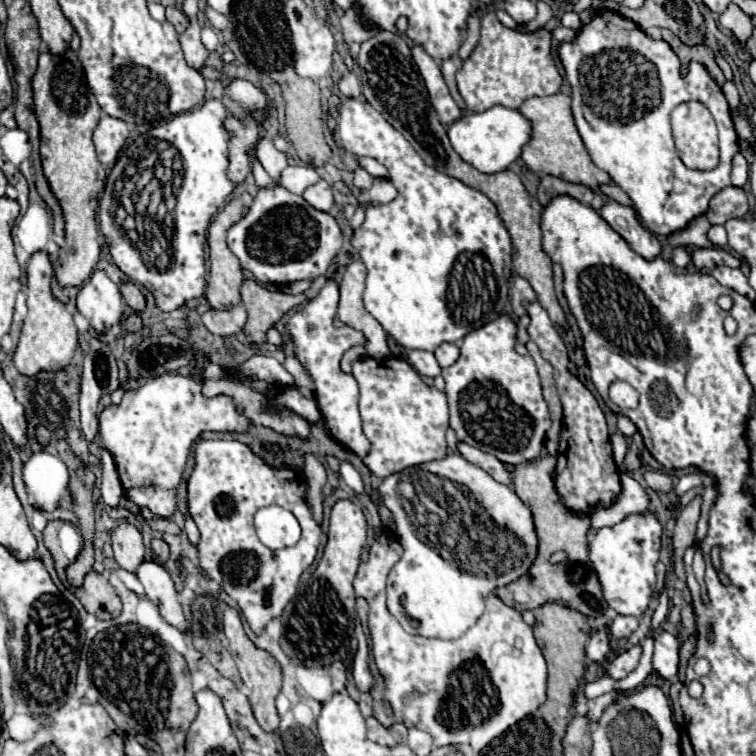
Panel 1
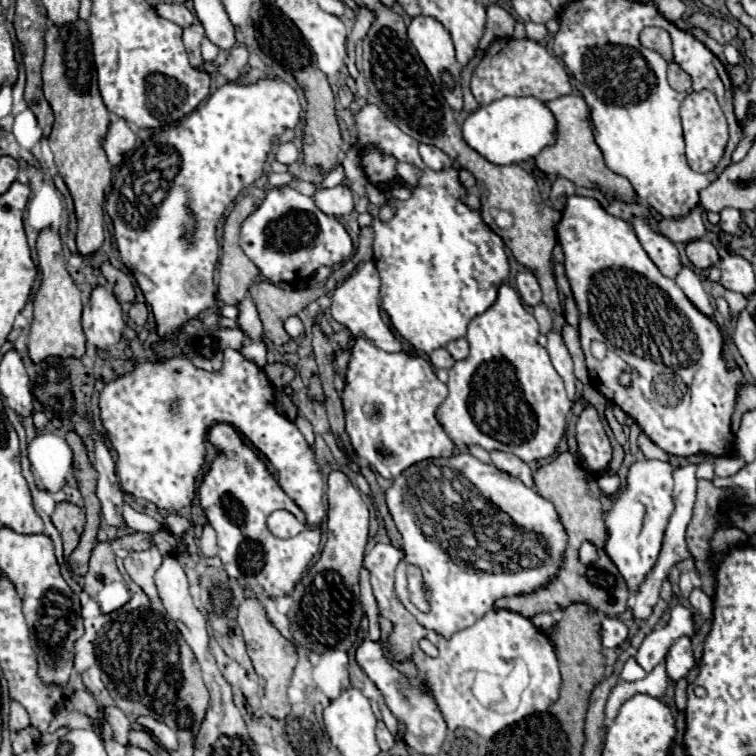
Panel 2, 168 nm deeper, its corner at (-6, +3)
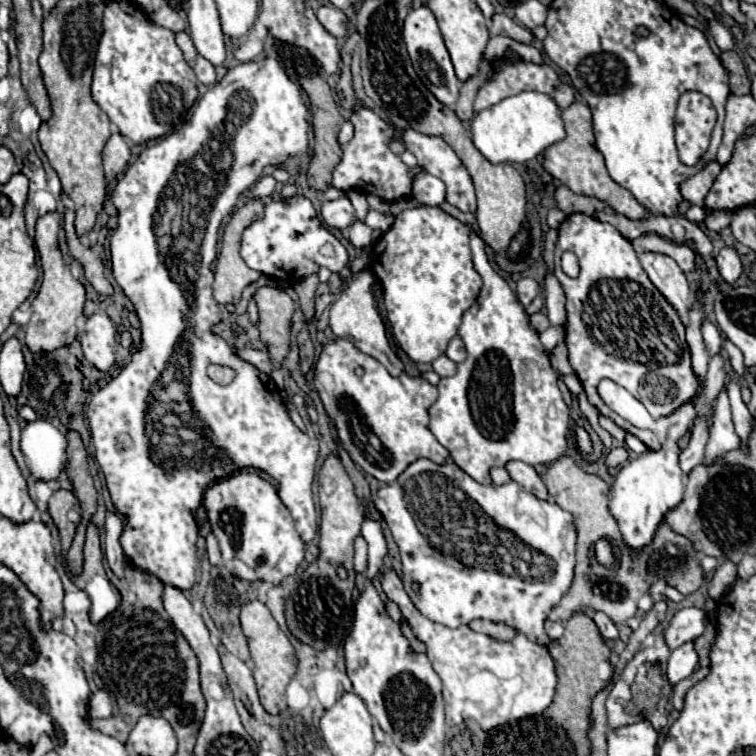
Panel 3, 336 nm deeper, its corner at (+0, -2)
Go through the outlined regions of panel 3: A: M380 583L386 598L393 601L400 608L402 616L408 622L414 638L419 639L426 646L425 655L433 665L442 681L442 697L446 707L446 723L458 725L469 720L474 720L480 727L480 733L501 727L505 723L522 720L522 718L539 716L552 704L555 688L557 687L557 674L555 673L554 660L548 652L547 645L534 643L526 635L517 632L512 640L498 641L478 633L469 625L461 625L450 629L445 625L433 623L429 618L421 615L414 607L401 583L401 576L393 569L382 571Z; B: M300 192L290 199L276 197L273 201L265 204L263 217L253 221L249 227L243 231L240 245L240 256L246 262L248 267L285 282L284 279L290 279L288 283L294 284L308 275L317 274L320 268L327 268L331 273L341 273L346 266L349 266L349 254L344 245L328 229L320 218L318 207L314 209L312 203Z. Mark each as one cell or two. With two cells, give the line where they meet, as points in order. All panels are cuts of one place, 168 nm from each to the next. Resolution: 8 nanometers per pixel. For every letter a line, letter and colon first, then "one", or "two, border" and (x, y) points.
A: one
B: one

